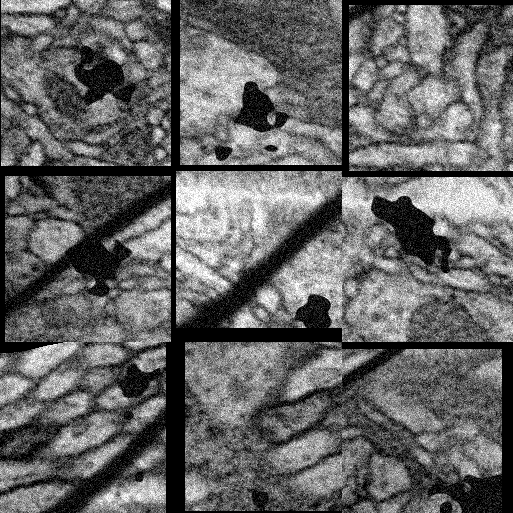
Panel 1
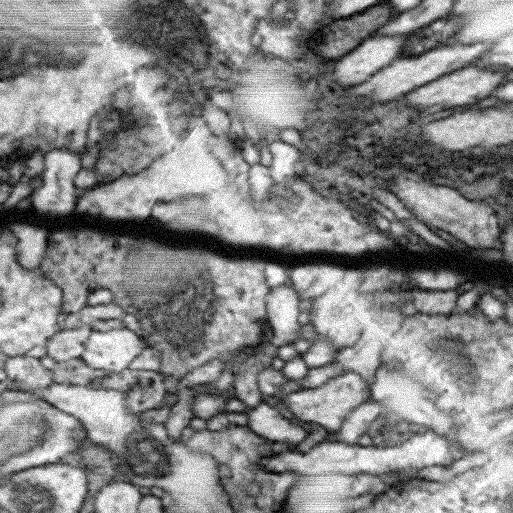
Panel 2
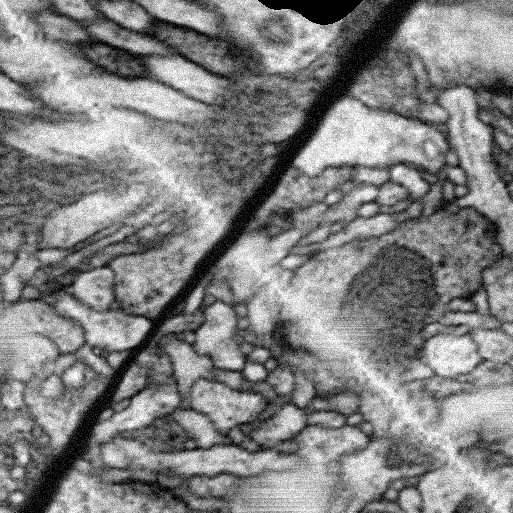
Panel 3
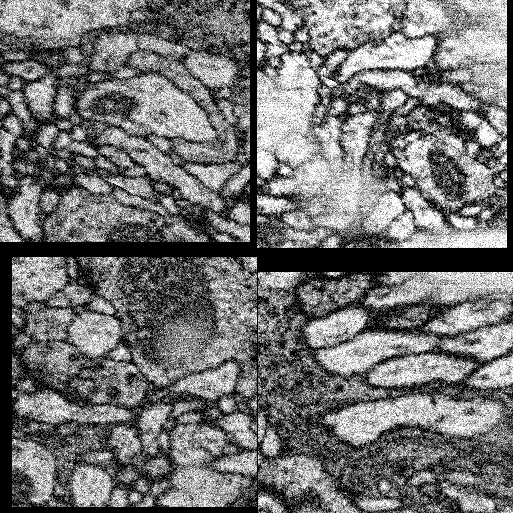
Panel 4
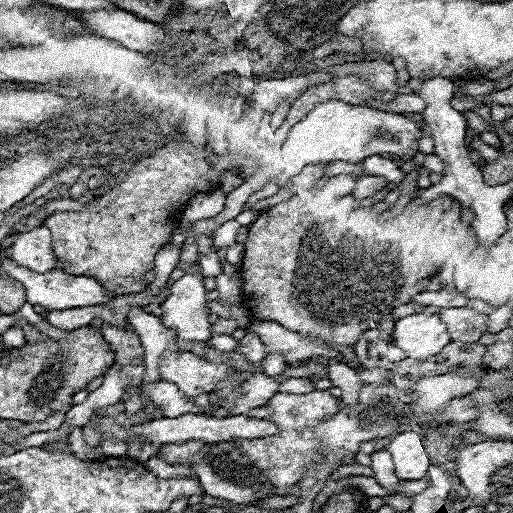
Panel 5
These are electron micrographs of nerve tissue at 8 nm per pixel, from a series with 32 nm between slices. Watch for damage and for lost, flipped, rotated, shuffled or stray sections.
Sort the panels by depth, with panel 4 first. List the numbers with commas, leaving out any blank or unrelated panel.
4, 1, 5, 3, 2

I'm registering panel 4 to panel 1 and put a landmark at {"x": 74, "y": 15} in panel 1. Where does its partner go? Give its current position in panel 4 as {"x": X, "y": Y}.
{"x": 433, "y": 75}

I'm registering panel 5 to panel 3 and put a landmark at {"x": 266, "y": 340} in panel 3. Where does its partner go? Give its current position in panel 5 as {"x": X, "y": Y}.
{"x": 234, "y": 311}

